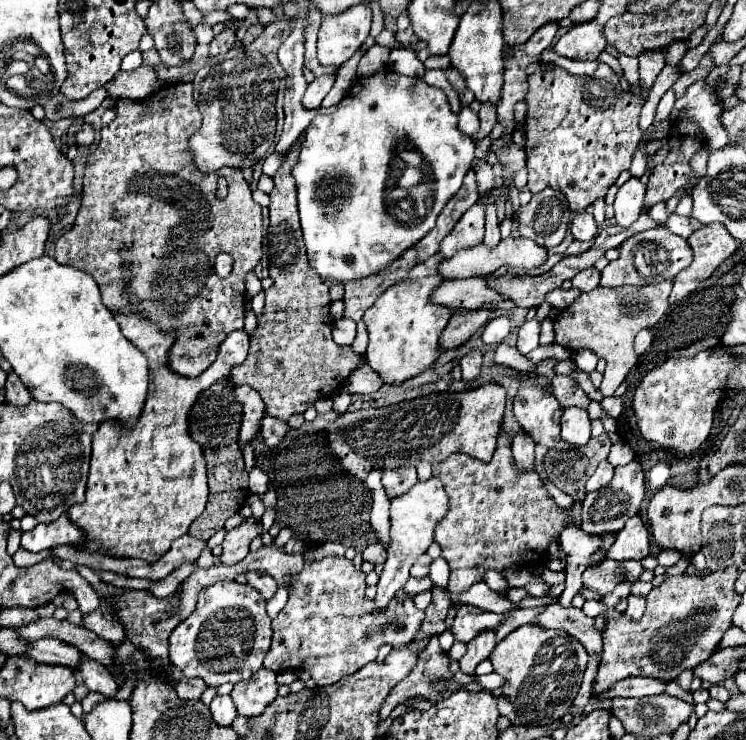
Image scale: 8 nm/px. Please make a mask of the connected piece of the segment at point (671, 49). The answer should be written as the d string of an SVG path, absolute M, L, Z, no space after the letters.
M675 41L675 43L671 43L671 45L665 49L665 61L667 61L667 65L671 65L671 67L681 67L681 59L683 59L685 53L687 53L685 41Z

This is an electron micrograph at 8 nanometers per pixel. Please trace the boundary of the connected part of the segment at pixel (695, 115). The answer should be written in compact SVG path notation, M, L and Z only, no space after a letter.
M703 79L687 87L687 91L675 101L671 111L671 121L689 119L705 133L709 149L721 149L727 143L727 131L719 123L719 113L723 103L715 97L713 87Z

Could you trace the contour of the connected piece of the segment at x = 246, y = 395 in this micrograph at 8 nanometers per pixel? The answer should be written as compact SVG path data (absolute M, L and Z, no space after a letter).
M249 385L235 387L233 399L243 409L243 413L241 413L241 431L239 431L239 445L243 447L245 443L249 443L255 437L255 433L259 429L259 423L265 415L265 405L263 405L259 393L255 389L249 389Z

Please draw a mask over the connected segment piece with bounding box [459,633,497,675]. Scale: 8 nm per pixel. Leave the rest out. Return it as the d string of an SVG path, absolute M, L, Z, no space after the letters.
M479 633L473 641L469 641L467 645L467 653L461 657L459 661L459 671L461 673L467 673L467 675L473 675L475 673L475 667L489 657L489 653L493 651L495 647L495 633Z

